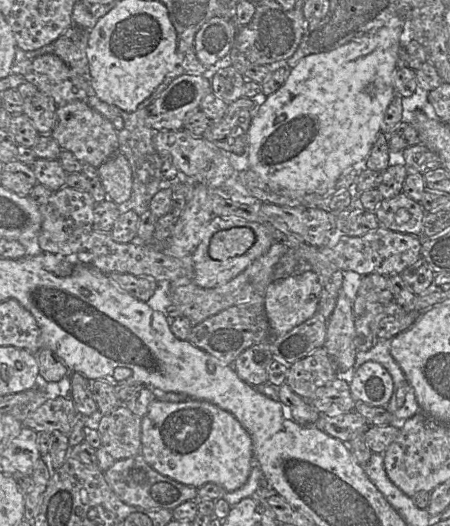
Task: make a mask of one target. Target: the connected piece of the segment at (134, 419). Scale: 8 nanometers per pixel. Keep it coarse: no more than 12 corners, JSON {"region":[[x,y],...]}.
{"region":[[123,403],[102,415],[101,446],[115,461],[141,454],[142,418]]}

